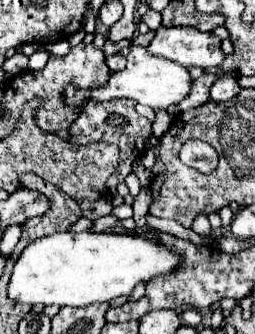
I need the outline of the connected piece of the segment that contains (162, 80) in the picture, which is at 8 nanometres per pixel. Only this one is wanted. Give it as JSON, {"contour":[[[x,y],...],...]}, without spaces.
{"contour":[[[131,44],[131,54],[126,59],[125,70],[111,74],[107,86],[95,88],[95,90],[77,90],[77,88],[69,86],[67,92],[65,92],[65,102],[69,106],[79,106],[85,100],[105,102],[105,100],[113,100],[113,98],[133,98],[143,106],[151,106],[155,110],[157,108],[167,110],[171,104],[179,104],[183,98],[189,96],[189,92],[191,92],[191,74],[185,66],[179,66],[177,62],[171,62],[171,60],[165,60],[165,58],[151,56],[145,48],[133,46],[133,44]]]}

